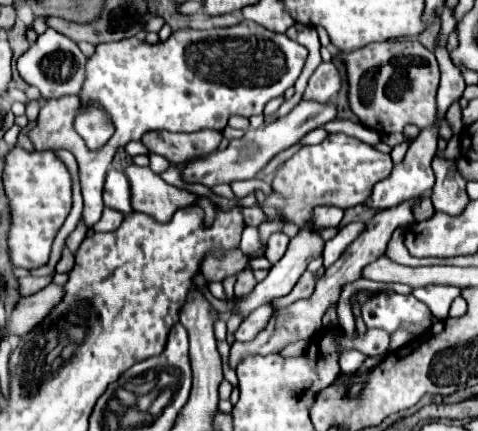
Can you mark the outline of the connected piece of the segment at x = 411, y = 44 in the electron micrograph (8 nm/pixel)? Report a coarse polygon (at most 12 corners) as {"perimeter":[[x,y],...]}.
{"perimeter":[[415,40],[337,52],[349,108],[381,134],[435,116],[439,66]]}

